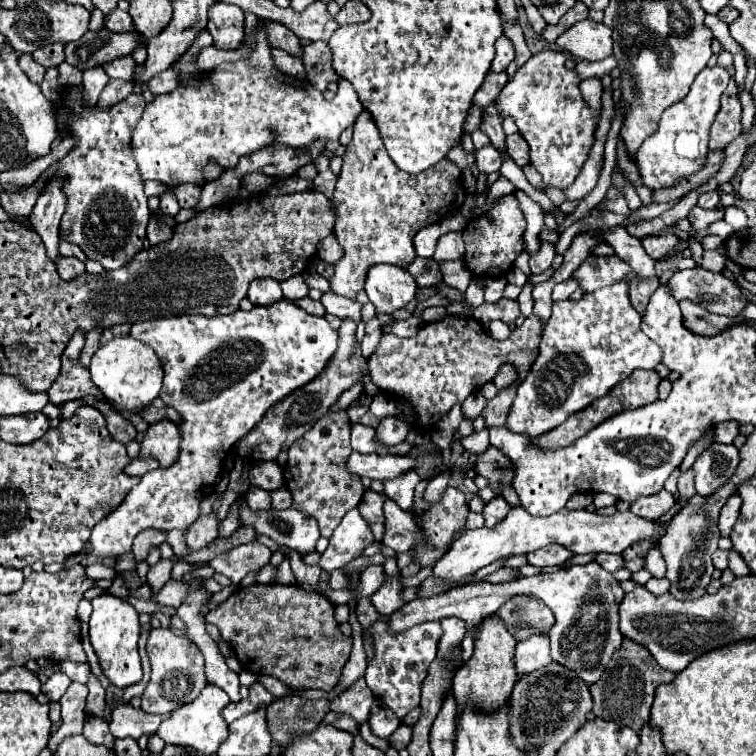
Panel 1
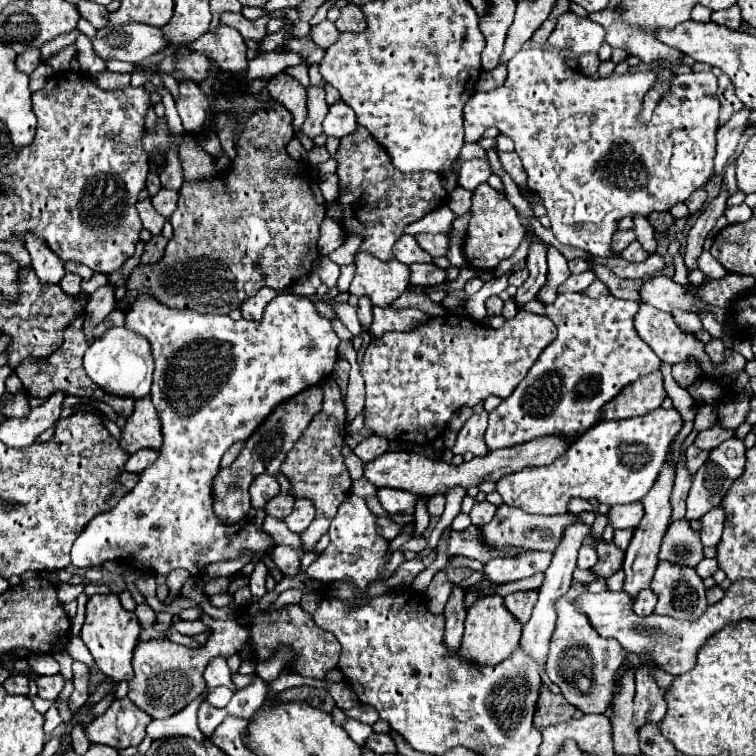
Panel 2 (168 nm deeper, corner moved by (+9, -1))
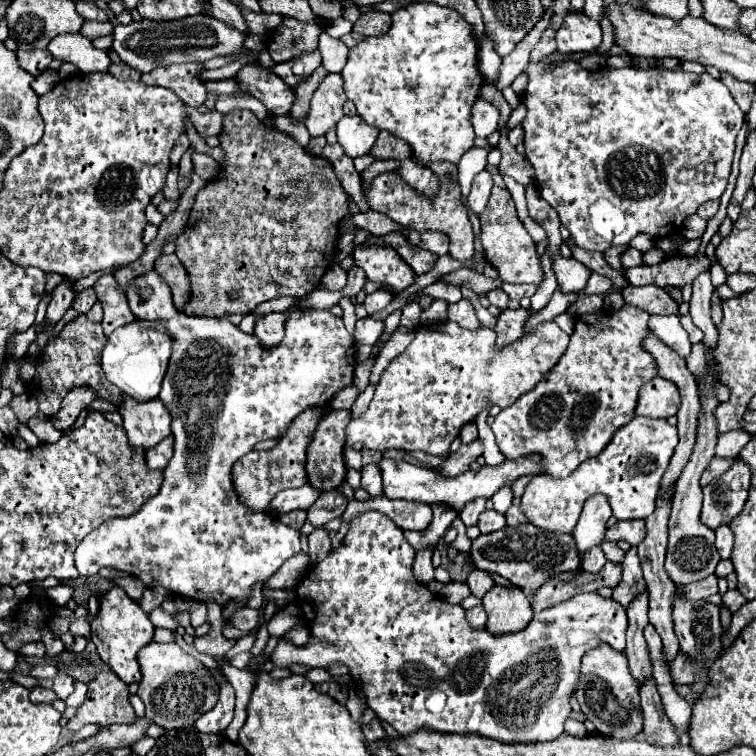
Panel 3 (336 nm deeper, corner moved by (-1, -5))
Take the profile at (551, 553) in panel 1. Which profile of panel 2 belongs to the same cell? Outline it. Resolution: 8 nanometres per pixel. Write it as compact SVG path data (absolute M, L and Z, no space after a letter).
M528 551L518 557L502 557L492 559L484 565L484 579L488 583L510 583L516 579L530 577L534 573L544 573L546 565L550 565L552 553L544 551Z

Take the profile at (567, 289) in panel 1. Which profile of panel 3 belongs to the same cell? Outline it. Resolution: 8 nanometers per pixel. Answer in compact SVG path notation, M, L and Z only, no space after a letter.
M592 273L588 279L588 285L584 287L584 293L586 295L604 295L606 291L610 291L610 287L612 287L612 281L608 277Z

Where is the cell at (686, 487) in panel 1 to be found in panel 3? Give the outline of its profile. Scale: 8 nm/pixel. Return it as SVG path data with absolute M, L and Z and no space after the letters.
M730 431L724 433L722 437L718 437L718 445L716 445L716 457L724 457L724 459L734 459L738 457L740 449L752 439L752 435L748 435L746 431Z

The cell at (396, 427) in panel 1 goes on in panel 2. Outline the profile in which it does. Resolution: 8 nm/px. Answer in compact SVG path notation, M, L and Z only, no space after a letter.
M368 437L368 439L364 439L362 443L358 443L358 447L354 449L354 453L362 459L362 463L366 465L366 463L370 463L370 461L374 461L376 457L380 457L382 453L386 453L386 449L388 449L388 441L384 439L384 437Z

